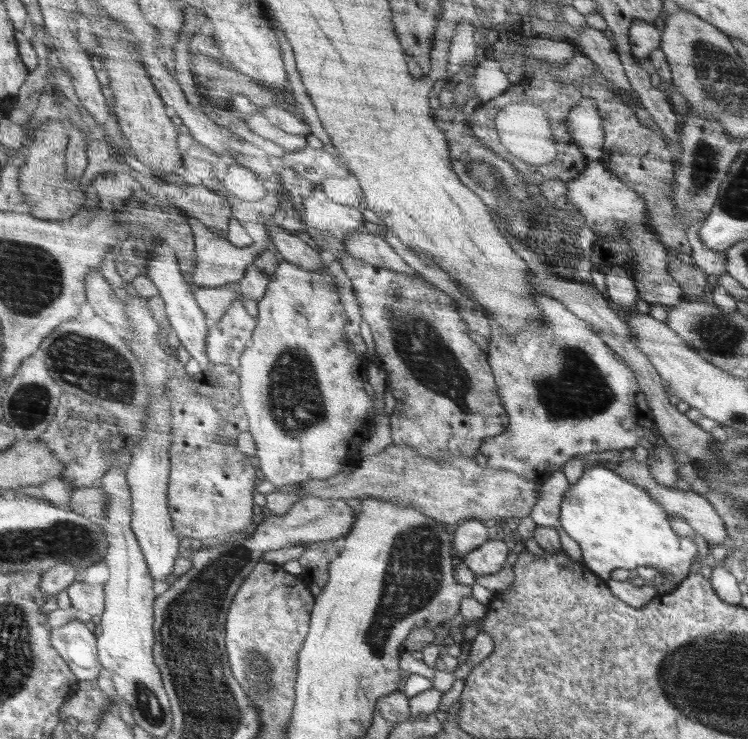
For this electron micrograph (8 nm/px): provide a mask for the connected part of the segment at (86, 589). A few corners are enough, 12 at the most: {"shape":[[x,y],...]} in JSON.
{"shape":[[76,581],[68,589],[74,607],[91,615],[106,612],[104,584]]}

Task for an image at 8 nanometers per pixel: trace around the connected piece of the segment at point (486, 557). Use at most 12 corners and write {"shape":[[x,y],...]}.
{"shape":[[490,538],[462,556],[476,576],[495,576],[510,549],[504,540]]}

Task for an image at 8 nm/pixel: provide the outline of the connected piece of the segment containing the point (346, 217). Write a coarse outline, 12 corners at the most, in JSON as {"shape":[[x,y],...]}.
{"shape":[[314,188],[303,215],[312,228],[339,236],[364,229],[361,208]]}

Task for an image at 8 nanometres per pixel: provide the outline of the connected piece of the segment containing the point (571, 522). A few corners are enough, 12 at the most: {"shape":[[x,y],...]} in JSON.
{"shape":[[595,464],[560,526],[605,581],[616,568],[689,575],[698,546],[648,489]]}

